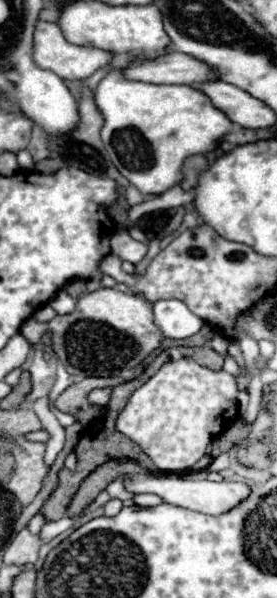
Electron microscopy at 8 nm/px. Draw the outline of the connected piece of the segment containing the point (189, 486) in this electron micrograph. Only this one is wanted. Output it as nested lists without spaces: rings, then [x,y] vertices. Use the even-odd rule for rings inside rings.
[[[141,473],[141,475],[133,475],[133,477],[125,477],[125,489],[129,493],[155,493],[159,495],[165,503],[177,505],[177,507],[185,507],[185,509],[193,509],[199,513],[207,513],[207,515],[221,515],[229,509],[233,509],[235,505],[239,505],[247,495],[249,495],[249,487],[245,483],[231,483],[231,481],[221,481],[221,483],[211,483],[211,481],[193,481],[193,479],[185,479],[179,473]]]

